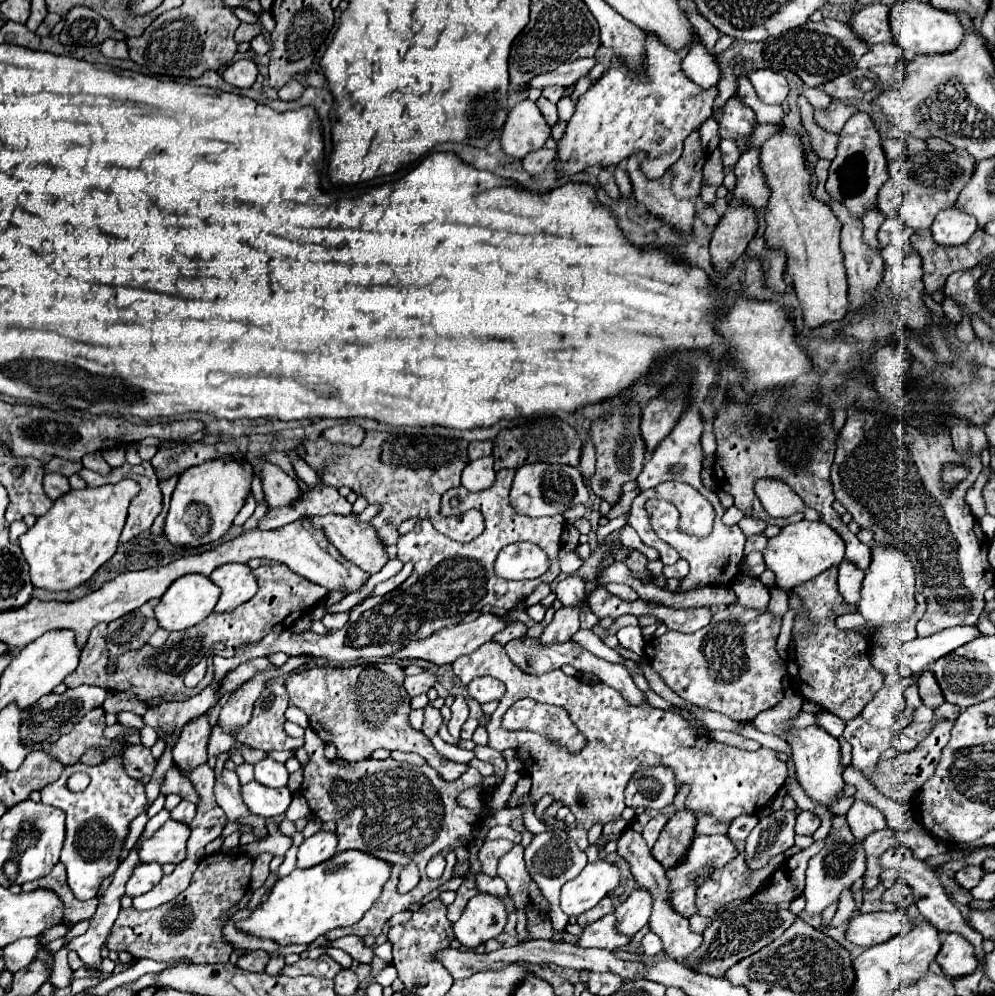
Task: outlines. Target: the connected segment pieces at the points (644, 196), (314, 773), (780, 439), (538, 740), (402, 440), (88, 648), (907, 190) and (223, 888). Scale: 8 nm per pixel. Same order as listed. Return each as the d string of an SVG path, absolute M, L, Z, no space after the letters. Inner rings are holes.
M692 130L692 134L686 138L684 144L684 152L682 156L664 172L662 178L658 180L650 180L644 176L642 168L640 168L640 158L636 154L632 154L626 160L626 170L628 176L632 180L634 186L634 196L638 202L642 202L646 206L648 212L660 216L660 219L669 223L674 228L691 232L694 228L695 212L698 202L700 202L700 186L702 186L702 168L706 164L706 148L702 146L700 140L700 132Z
M306 728L304 750L308 752L308 762L302 766L304 782L302 782L302 796L306 798L314 816L322 822L334 820L336 834L338 834L338 852L342 850L362 850L376 858L388 860L394 864L392 876L384 886L380 900L368 910L368 916L360 920L360 924L348 928L336 928L326 934L328 940L342 938L346 934L356 936L380 936L384 924L390 920L392 914L408 910L408 906L418 904L424 896L432 890L440 888L452 878L452 870L456 864L454 850L446 856L446 870L442 878L428 880L424 868L428 860L442 852L446 846L468 846L474 840L474 828L478 824L478 816L474 810L464 808L458 804L458 794L472 786L482 786L484 776L476 768L468 768L458 780L444 780L432 766L410 766L404 762L396 762L394 758L374 760L366 758L362 762L342 762L342 760L326 760L324 758L324 742L316 736L312 728ZM416 864L422 878L420 884L406 892L398 892L398 876L404 866Z
M754 402L740 404L740 406L726 404L714 420L714 434L716 434L716 444L718 444L716 460L714 460L714 478L716 478L718 488L728 492L734 498L734 506L740 508L744 516L764 520L766 524L786 526L790 522L798 522L802 514L798 512L788 518L768 516L760 498L754 492L754 484L762 478L774 478L788 484L808 508L814 508L822 516L822 522L826 522L830 528L834 528L842 536L846 544L844 560L856 564L860 570L868 570L870 546L862 544L832 508L834 494L832 494L832 484L830 484L830 466L834 460L834 450L836 450L836 434L830 424L828 408L822 404L818 406L814 402L806 402L800 406L776 404L778 420L772 422L766 430L762 430L760 438L752 438L748 432L756 418L754 406L756 406Z
M494 640L482 644L482 648L472 654L456 658L452 666L463 684L468 685L476 676L494 676L506 684L508 690L486 726L488 746L494 750L512 748L524 768L530 760L530 802L536 806L544 794L552 796L554 802L562 802L570 808L576 816L576 828L590 830L596 822L608 824L620 818L624 810L624 788L640 764L664 764L674 768L676 786L692 786L686 798L686 808L712 814L722 824L730 824L742 814L758 814L786 780L786 762L778 760L774 750L760 748L756 752L748 752L720 744L710 736L696 736L690 730L690 724L678 714L656 710L650 704L632 706L614 688L606 684L584 684L574 676L566 676L562 670L540 676L526 674L512 664L504 646ZM524 696L568 710L576 728L588 736L584 752L568 754L564 748L554 746L534 732L504 730L500 724L504 712Z
M368 432L356 448L328 444L322 436L306 438L304 446L304 462L314 470L322 470L322 484L334 488L350 486L352 492L366 498L368 504L380 506L378 514L370 520L370 526L384 546L398 542L398 526L410 518L428 518L436 530L458 542L470 542L484 532L484 518L479 510L471 509L460 516L440 516L440 494L446 488L460 484L460 472L468 464L468 442L464 440Z
M266 564L266 566L260 566L254 570L256 572L256 578L258 578L258 592L254 594L254 598L250 598L248 602L240 604L238 608L234 608L232 612L212 612L212 616L208 616L206 620L202 620L200 624L192 626L192 628L186 628L186 630L180 630L180 632L170 632L170 638L168 642L162 646L162 648L154 648L150 644L144 644L140 650L134 650L134 652L126 652L118 658L118 670L114 674L108 674L106 672L106 660L108 660L108 646L106 646L106 624L98 624L96 628L92 628L90 632L90 638L82 650L82 660L78 664L78 670L72 672L68 676L68 680L64 680L64 684L68 688L72 686L80 686L80 684L90 684L90 686L100 686L108 692L132 692L136 698L140 698L142 702L146 702L148 706L156 706L156 704L164 704L164 702L170 702L170 700L188 700L192 696L192 688L186 688L184 686L184 674L194 666L198 664L208 648L214 644L214 642L224 642L224 646L232 648L238 648L238 646L244 646L244 644L252 644L252 642L258 642L262 640L276 624L282 624L286 618L290 620L298 620L302 614L306 614L312 606L316 606L326 594L328 590L324 590L320 584L312 584L310 580L298 576L296 572L292 572L290 568L286 568L286 564Z
M964 150L952 152L932 152L910 154L906 162L888 162L888 180L882 184L876 206L886 216L900 216L906 226L920 230L930 228L936 212L954 204L960 190L970 182L976 168L976 158Z
M216 852L204 856L192 876L190 886L176 900L158 908L136 912L134 908L120 910L108 938L108 950L128 950L134 958L152 958L156 962L190 960L194 964L228 962L234 946L224 940L222 928L226 912L242 900L250 886L252 858L240 852Z

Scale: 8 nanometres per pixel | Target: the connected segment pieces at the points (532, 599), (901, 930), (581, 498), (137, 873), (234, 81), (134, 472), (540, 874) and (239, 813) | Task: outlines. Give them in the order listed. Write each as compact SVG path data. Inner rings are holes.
M549 584L539 585L534 592L525 600L524 609L528 609L530 606L539 603L551 592Z
M872 912L858 914L850 920L846 938L858 946L870 948L880 942L886 942L898 934L906 934L916 926L914 920L902 912Z
M536 462L526 464L516 470L512 490L510 490L510 504L518 514L526 516L554 516L564 514L566 510L584 504L588 500L590 492L586 488L586 482L574 466L560 466L560 464L548 464L548 462Z
M152 862L152 864L138 864L130 876L130 880L126 882L126 896L136 898L148 890L152 890L160 880L162 880L162 870L160 864Z
M242 58L242 60L236 60L232 62L226 70L224 70L224 80L232 86L238 86L238 88L250 88L254 82L256 82L256 76L258 76L258 64L250 58Z
M124 462L122 466L114 468L110 476L100 476L88 468L82 468L78 472L78 476L84 478L88 486L102 486L102 484L110 484L110 482L114 484L124 478L132 478L138 482L140 492L130 502L130 510L128 510L128 518L126 518L126 526L122 530L120 542L128 542L130 538L146 532L162 510L162 492L158 488L158 478L156 478L150 462L142 462L138 466Z
M546 830L544 834L536 834L530 842L530 846L526 848L524 852L524 858L526 858L526 868L528 868L528 874L532 876L532 880L538 884L538 888L542 890L542 894L546 896L546 900L550 900L552 904L552 926L556 930L553 942L561 941L561 933L566 924L568 924L568 916L564 912L560 912L560 906L558 906L558 896L560 896L560 888L572 880L574 876L580 874L580 870L586 866L586 854L578 850L576 842L572 842L568 838L568 834L564 830Z
M224 770L222 778L216 780L216 802L226 812L228 822L238 822L240 818L252 816L242 798L242 788L236 772Z

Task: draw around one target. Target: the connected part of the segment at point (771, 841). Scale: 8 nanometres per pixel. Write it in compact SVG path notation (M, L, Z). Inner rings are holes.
M774 810L764 816L746 838L746 858L752 870L766 866L768 858L780 854L794 844L794 810Z

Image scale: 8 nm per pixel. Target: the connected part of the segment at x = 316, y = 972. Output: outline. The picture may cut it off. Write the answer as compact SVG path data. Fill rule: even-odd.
M322 956L318 960L298 960L296 964L292 966L286 966L282 974L286 976L304 976L304 974L310 974L310 976L318 976L318 978L334 978L338 972L342 970L342 966L328 958L328 956Z

